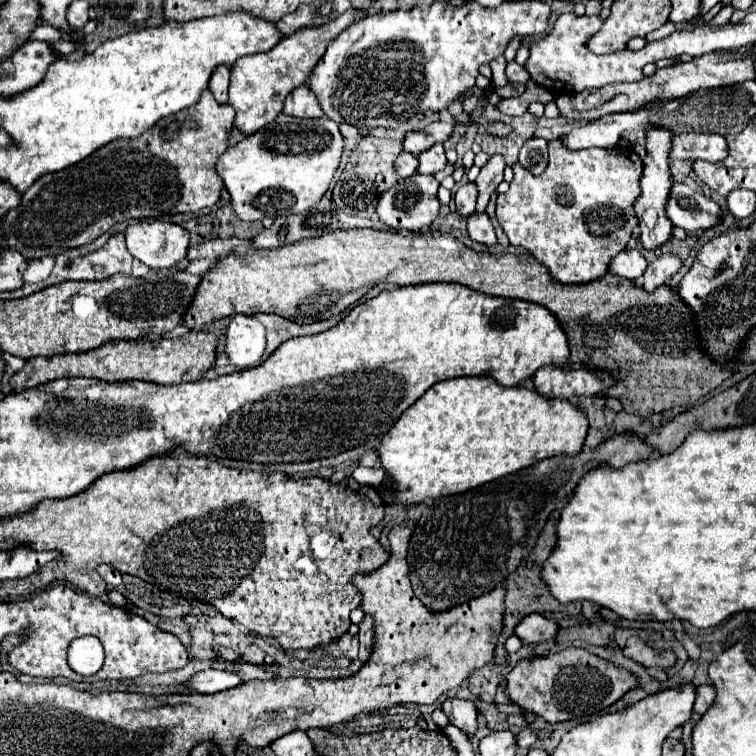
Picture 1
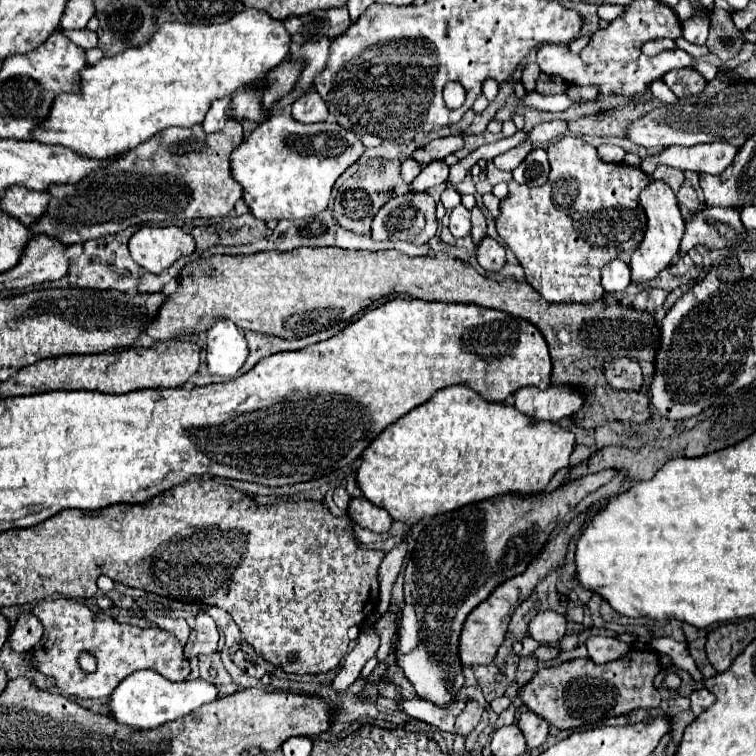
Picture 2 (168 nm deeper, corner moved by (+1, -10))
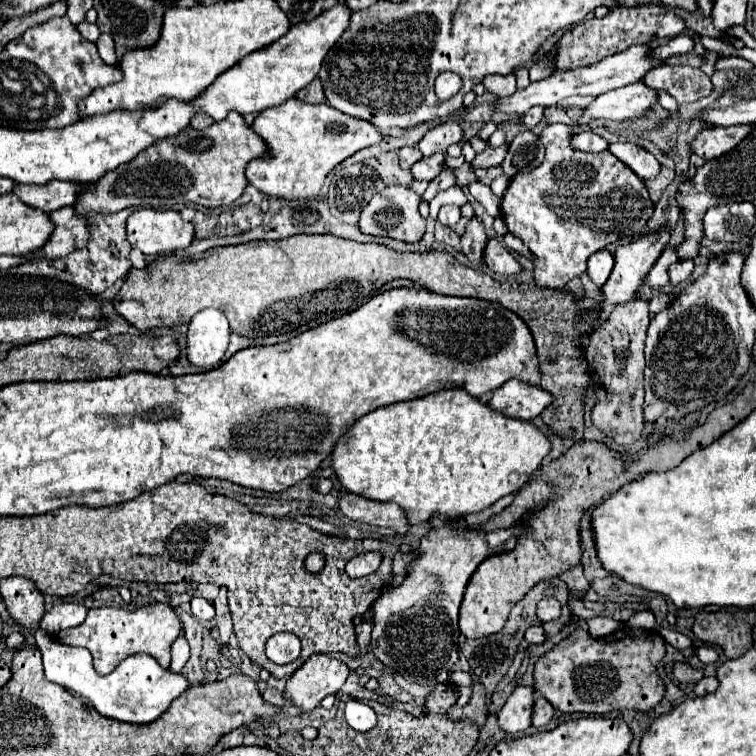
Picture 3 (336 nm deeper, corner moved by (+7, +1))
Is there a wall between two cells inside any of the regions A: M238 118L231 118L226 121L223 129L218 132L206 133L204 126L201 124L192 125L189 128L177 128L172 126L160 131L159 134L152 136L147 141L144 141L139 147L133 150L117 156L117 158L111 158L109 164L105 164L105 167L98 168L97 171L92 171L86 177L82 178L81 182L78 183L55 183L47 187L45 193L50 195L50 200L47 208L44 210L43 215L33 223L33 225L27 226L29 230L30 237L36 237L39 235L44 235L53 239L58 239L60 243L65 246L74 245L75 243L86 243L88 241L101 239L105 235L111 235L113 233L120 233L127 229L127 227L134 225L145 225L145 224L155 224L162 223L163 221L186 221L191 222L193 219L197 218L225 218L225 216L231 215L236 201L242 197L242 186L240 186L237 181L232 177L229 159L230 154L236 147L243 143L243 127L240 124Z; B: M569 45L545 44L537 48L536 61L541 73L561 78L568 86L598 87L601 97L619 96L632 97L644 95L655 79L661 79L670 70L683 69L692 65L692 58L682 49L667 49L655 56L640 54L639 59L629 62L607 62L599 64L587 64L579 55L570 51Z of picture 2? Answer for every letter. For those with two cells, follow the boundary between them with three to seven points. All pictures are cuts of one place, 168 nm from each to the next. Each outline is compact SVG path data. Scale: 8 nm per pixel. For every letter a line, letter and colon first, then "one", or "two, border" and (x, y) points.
A: one
B: one

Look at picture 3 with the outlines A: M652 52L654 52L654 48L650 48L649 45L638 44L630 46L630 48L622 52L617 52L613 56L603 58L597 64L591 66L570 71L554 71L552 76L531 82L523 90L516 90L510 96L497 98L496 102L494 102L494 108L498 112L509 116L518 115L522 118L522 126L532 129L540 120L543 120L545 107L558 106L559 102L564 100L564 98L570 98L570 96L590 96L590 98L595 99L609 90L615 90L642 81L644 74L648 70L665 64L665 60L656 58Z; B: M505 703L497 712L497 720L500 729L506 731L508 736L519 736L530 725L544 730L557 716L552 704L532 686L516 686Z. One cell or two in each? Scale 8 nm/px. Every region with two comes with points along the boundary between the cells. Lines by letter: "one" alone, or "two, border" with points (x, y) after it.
A: two, border (544, 107), (538, 104), (533, 105), (520, 116)
B: two, border (536, 692), (534, 694), (531, 714), (532, 724)

